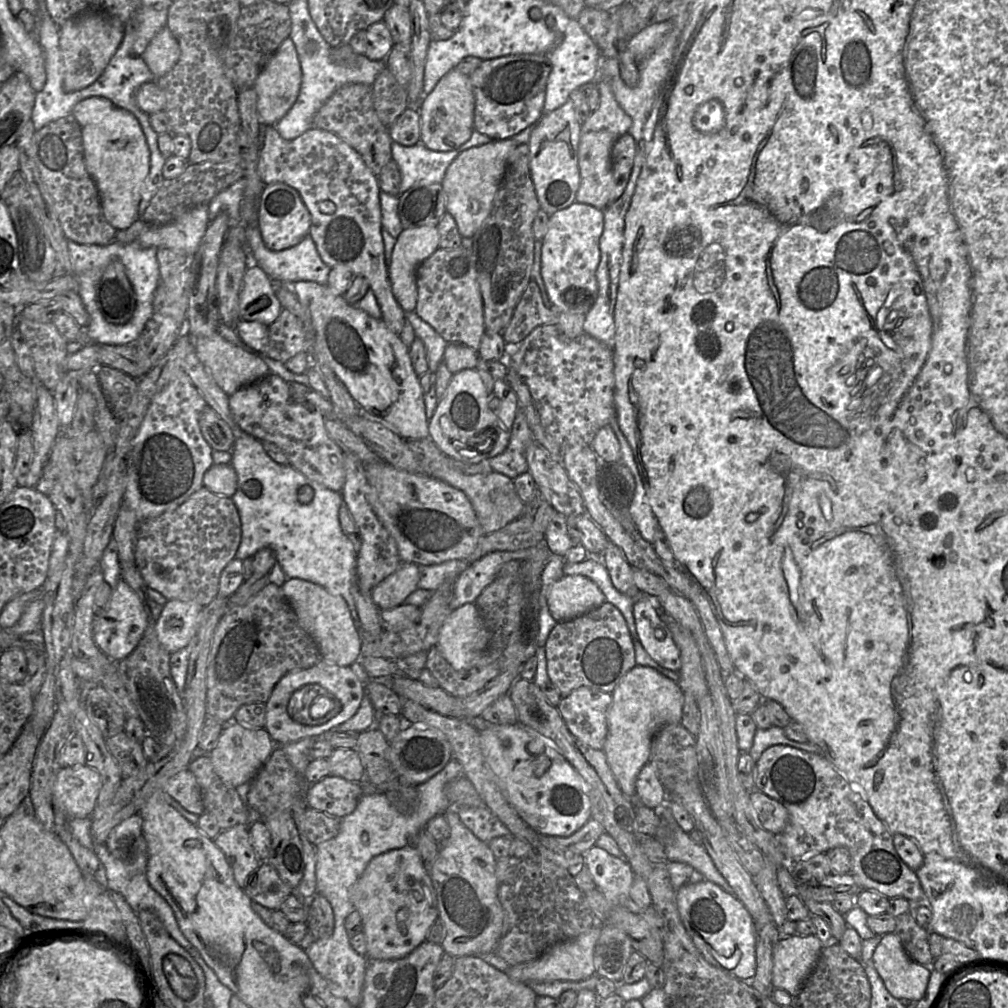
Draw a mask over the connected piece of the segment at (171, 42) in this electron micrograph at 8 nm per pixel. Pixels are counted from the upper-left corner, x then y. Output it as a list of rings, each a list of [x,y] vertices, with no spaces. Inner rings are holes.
[[[165,26],[149,42],[144,51],[144,60],[158,79],[167,74],[180,57],[180,47],[170,29]]]

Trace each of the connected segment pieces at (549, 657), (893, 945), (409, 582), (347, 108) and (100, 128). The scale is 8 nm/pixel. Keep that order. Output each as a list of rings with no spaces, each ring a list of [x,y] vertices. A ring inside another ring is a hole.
[[[608,602],[572,620],[557,623],[544,649],[549,680],[562,696],[580,687],[611,693],[624,675],[636,666],[635,650],[625,618]]]
[[[895,933],[882,935],[872,965],[889,993],[903,1002],[918,1002],[924,997],[933,969],[910,959]]]
[[[402,563],[372,590],[373,602],[380,610],[398,607],[418,589],[419,580],[419,565]]]
[[[351,83],[336,90],[317,111],[313,128],[333,132],[359,153],[367,167],[378,176],[382,168],[392,159],[389,128],[379,120],[374,109],[372,86]]]
[[[92,96],[78,102],[72,114],[81,126],[85,168],[94,181],[106,221],[118,231],[138,218],[142,185],[150,170],[150,150],[137,118],[109,99]]]

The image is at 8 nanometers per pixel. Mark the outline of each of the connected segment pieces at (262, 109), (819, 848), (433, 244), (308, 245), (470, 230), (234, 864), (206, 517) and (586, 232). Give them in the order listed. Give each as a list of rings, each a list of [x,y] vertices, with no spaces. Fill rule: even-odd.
[[[287,37],[271,56],[255,80],[253,89],[257,95],[260,124],[276,124],[294,105],[300,92],[302,70],[295,44]]]
[[[774,745],[767,748],[756,761],[755,790],[780,802],[788,811],[789,822],[784,832],[777,836],[780,837],[789,862],[827,853],[836,847],[845,847],[852,861],[849,874],[862,890],[877,891],[889,899],[902,897],[912,904],[924,903],[924,891],[916,871],[912,870],[897,853],[893,844],[893,835],[887,826],[875,815],[863,794],[822,755],[788,745]]]
[[[436,226],[405,228],[396,238],[388,275],[392,292],[405,312],[414,311],[417,304],[417,268],[439,248]]]
[[[246,225],[245,229],[248,250],[253,261],[269,276],[273,282],[295,283],[299,281],[316,282],[327,285],[331,270],[320,257],[316,245],[310,236],[305,237],[299,244],[282,251],[268,249],[262,239],[259,226]]]
[[[512,138],[493,139],[489,143],[463,151],[446,170],[441,183],[445,195],[445,208],[454,218],[463,238],[472,238],[489,216],[508,158],[517,146]]]
[[[236,825],[217,835],[213,842],[226,856],[239,887],[248,885],[248,877],[261,863],[249,834],[249,827]]]
[[[202,488],[177,508],[137,524],[135,563],[146,585],[168,600],[208,606],[219,592],[224,568],[236,558],[242,528],[231,498]]]
[[[574,201],[567,208],[549,216],[547,231],[541,240],[541,276],[548,298],[558,312],[585,315],[597,297],[596,270],[600,260],[599,239],[604,226],[603,210]]]

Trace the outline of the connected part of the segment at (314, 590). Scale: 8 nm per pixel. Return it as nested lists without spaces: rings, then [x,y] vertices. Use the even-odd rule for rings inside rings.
[[[290,578],[281,586],[297,616],[300,627],[317,644],[323,661],[341,667],[351,667],[362,657],[362,643],[347,602],[329,593],[322,586],[299,578]]]

